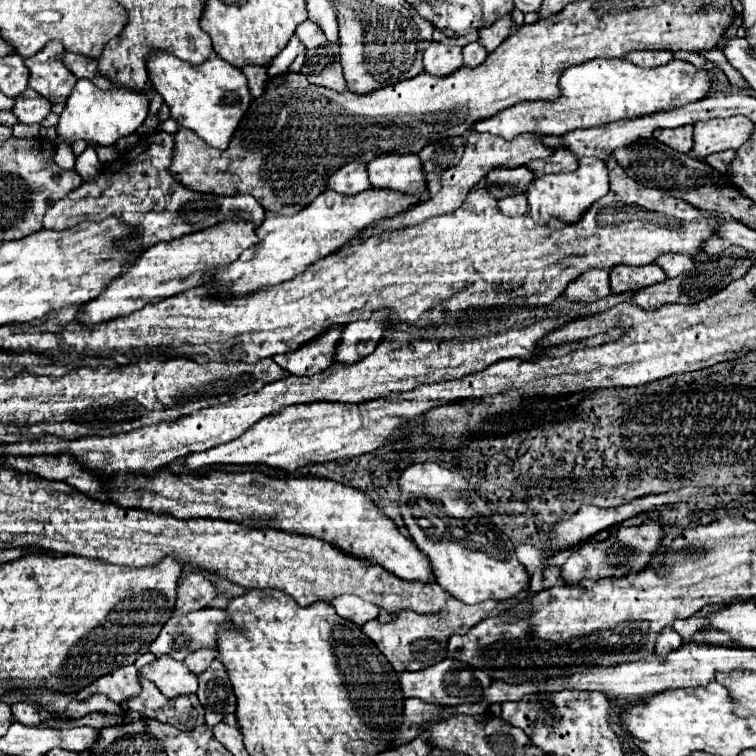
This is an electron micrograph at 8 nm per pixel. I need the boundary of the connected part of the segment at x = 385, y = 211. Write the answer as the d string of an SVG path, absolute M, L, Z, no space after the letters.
M368 189L356 197L340 195L334 191L324 191L316 201L304 207L292 217L266 215L266 221L258 227L260 243L242 251L242 255L228 267L216 271L216 281L204 285L210 287L230 287L232 297L244 297L258 287L278 285L302 273L310 263L324 259L326 255L338 251L348 241L358 237L364 229L374 227L378 221L404 213L406 209L422 203L422 197L406 197L406 193L390 193L388 189Z

